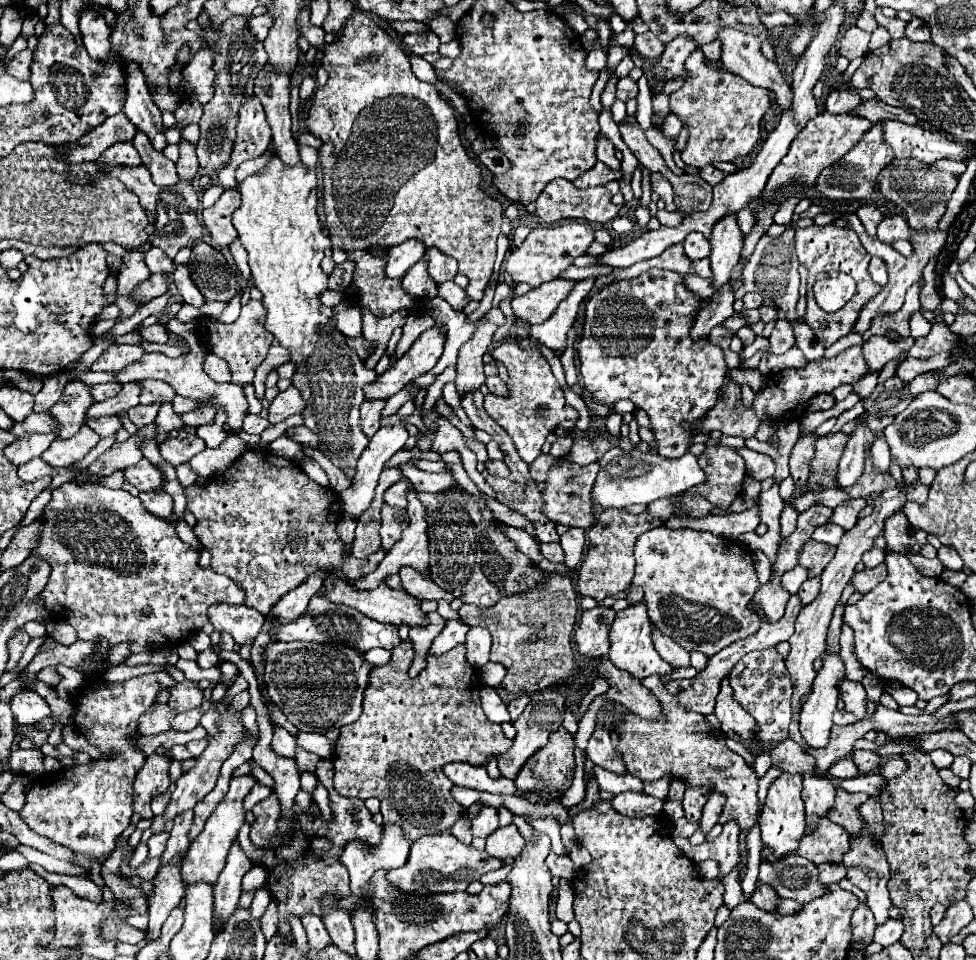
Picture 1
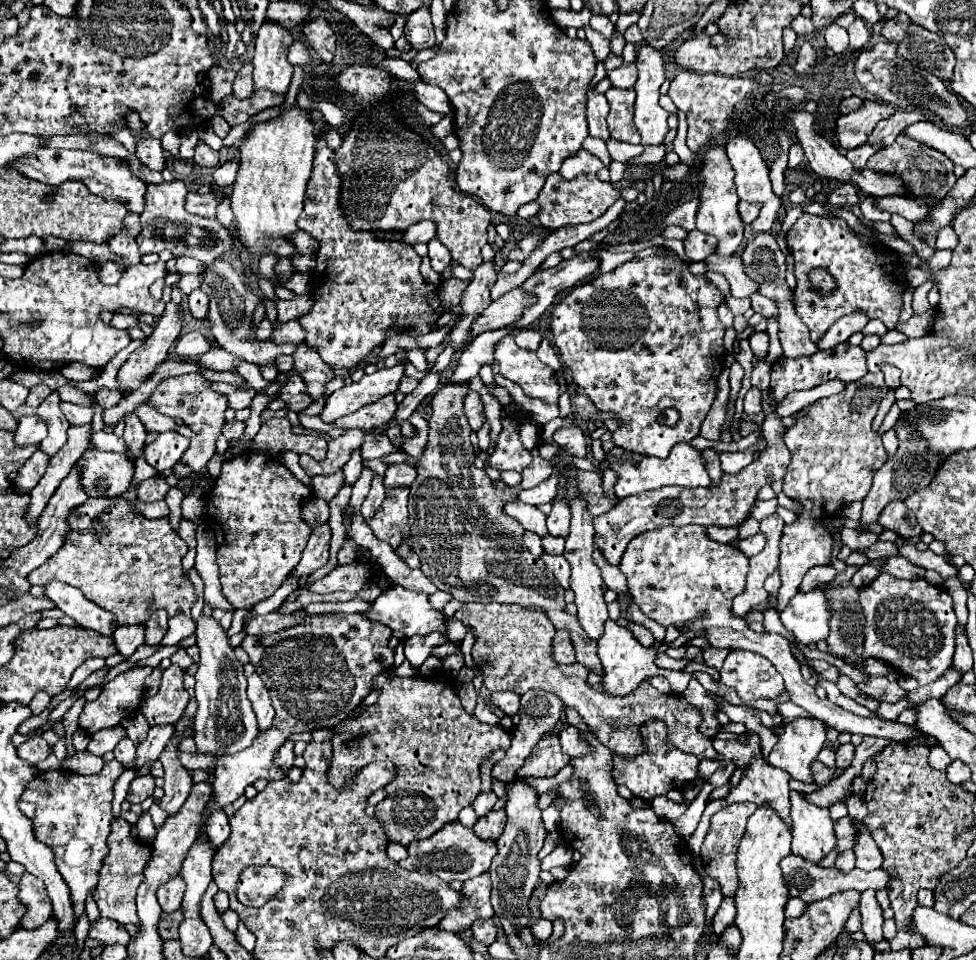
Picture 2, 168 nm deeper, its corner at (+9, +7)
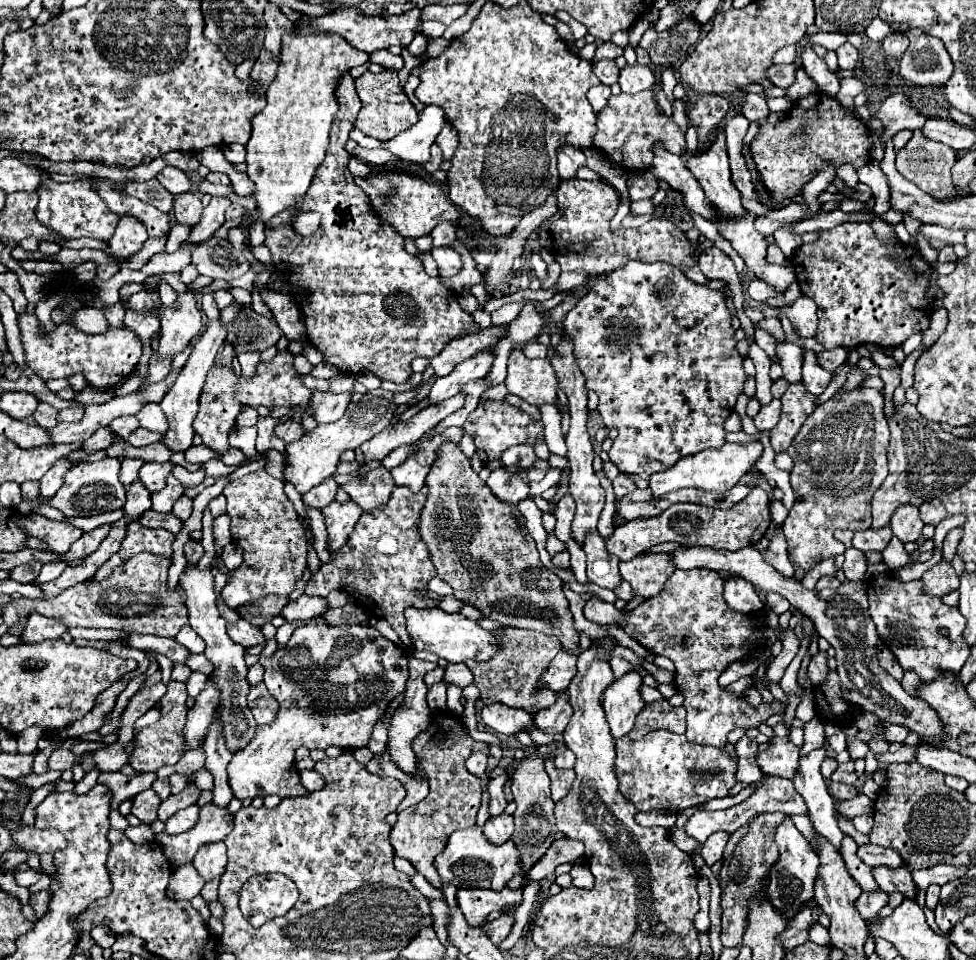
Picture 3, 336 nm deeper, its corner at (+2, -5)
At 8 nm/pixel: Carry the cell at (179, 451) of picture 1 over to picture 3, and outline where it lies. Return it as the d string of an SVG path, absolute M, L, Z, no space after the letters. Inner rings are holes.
M145 461L145 465L139 469L139 477L141 481L147 485L147 489L151 493L155 493L157 489L163 489L167 483L167 477L173 473L173 463L155 463L155 461Z

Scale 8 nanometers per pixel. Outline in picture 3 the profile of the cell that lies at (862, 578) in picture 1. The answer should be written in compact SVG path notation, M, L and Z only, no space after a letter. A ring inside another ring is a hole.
M941 561L923 573L921 583L923 583L923 593L927 593L931 597L941 597L959 587L959 577L951 563Z

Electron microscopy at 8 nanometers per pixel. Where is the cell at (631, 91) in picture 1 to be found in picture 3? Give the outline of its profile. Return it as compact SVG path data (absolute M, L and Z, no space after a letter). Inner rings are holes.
M635 65L635 67L621 69L619 85L623 93L639 93L639 91L651 89L653 83L655 83L655 75L651 67L647 65Z

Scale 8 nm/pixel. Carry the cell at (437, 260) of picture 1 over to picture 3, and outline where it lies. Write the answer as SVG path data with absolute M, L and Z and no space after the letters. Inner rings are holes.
M439 247L439 249L433 249L431 253L433 253L433 259L437 261L441 277L453 277L463 267L461 257L453 247Z

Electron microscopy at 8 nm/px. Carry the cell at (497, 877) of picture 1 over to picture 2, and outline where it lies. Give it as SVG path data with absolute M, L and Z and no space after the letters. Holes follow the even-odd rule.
M489 872L480 877L468 879L462 883L460 893L464 893L464 905L448 911L448 917L440 921L440 929L448 929L452 933L458 933L462 929L468 929L476 919L490 919L494 915L491 905L492 882Z

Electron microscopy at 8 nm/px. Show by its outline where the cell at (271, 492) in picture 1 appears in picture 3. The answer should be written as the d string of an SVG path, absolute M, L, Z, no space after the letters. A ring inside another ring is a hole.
M261 469L231 481L223 495L227 497L227 515L231 517L231 537L243 549L243 563L229 573L221 593L225 605L241 613L241 607L257 599L269 595L289 597L307 569L307 539L299 515L283 491L283 481Z

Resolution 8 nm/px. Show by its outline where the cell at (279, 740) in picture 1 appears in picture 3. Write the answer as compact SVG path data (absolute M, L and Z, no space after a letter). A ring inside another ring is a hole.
M257 683L251 687L251 693L247 697L247 705L253 711L253 717L257 721L257 725L269 725L277 719L277 711L279 711L279 703L275 701L275 697L267 691L265 683Z

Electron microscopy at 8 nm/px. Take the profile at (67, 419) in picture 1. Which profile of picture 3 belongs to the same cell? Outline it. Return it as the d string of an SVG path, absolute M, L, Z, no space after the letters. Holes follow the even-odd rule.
M59 457L51 469L41 477L41 497L49 499L57 493L57 489L63 485L63 477L65 473L71 469L71 461L69 457Z

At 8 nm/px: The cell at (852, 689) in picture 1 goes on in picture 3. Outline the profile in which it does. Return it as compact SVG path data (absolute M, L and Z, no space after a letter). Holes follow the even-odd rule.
M817 653L811 663L809 663L809 679L811 683L817 687L817 685L823 685L827 681L827 673L829 673L829 667L827 667L827 655L825 653Z

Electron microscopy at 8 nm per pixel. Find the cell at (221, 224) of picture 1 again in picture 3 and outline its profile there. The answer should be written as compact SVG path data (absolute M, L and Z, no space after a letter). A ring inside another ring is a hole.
M189 191L183 195L175 195L175 219L177 219L177 223L195 227L201 221L201 213L203 213L203 205L201 205L197 193Z

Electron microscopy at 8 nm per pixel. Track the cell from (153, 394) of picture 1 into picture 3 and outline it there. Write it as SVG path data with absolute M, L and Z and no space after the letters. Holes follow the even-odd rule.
M289 351L275 355L271 361L267 363L259 363L255 377L251 379L239 379L233 375L233 371L229 367L223 365L213 365L207 373L207 381L203 385L201 397L199 397L199 413L193 421L193 429L197 435L201 435L203 443L213 449L215 453L219 453L221 457L227 453L229 449L229 441L227 435L231 431L231 427L235 425L235 419L239 415L241 405L251 405L251 407L277 407L277 405L301 405L307 407L307 401L311 399L311 391L299 381L299 373L293 367L293 355Z

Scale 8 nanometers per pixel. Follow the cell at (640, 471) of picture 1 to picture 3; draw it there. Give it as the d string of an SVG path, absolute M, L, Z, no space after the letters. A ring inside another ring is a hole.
M725 443L721 449L705 449L705 451L699 451L695 455L683 457L683 461L679 461L671 469L653 473L649 479L649 489L651 489L653 497L663 497L671 491L679 491L679 489L687 489L687 487L725 493L731 487L735 487L737 481L755 465L755 461L761 457L761 453L763 453L761 443L749 443L749 445Z

